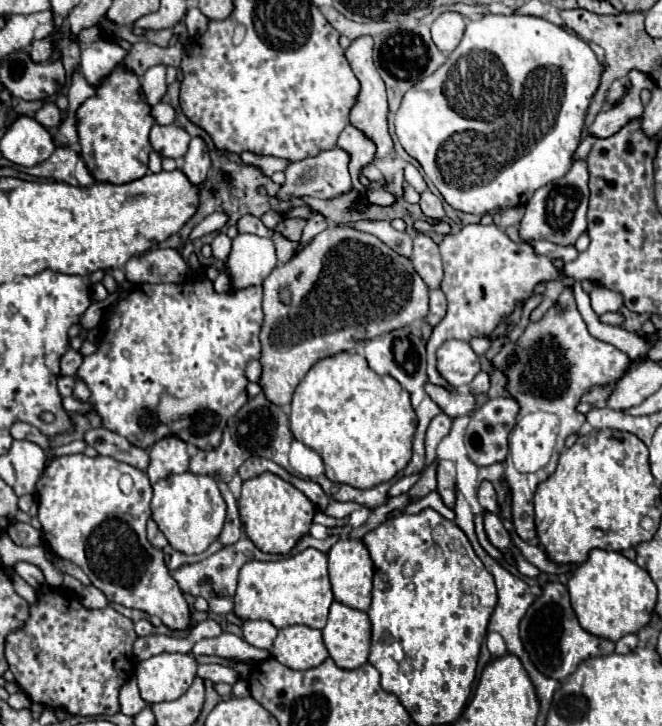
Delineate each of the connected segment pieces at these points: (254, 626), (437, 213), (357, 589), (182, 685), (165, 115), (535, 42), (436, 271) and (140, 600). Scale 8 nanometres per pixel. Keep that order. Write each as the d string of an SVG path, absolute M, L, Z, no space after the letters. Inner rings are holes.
M244 621L244 641L258 649L270 649L278 631L272 623L268 621Z
M426 191L426 193L420 195L420 209L424 211L426 217L436 219L436 221L442 221L446 217L446 211L442 207L442 201L436 195L432 195L430 191Z
M346 539L338 541L330 551L328 551L328 573L330 573L330 583L334 591L334 599L342 605L348 605L358 611L368 611L372 603L372 575L374 575L374 565L368 555L368 549L364 547L362 541L356 539Z
M160 653L138 663L136 679L140 697L152 705L182 697L196 677L196 661L192 655Z
M158 103L158 105L154 105L152 109L150 109L150 115L154 117L154 121L158 123L158 125L172 125L174 123L174 109L172 109L172 105L168 105L168 103Z
M490 13L478 21L470 21L466 25L466 33L464 33L460 45L450 53L450 59L434 75L422 79L404 95L402 105L400 105L396 119L394 119L396 135L398 135L400 145L404 147L404 151L422 165L424 173L436 185L436 189L442 193L442 197L446 199L446 203L450 207L464 211L464 213L486 215L486 213L502 209L502 207L524 205L534 195L536 189L560 179L572 167L572 155L574 155L576 147L580 145L584 119L586 119L590 101L600 87L602 71L604 71L604 65L596 59L590 45L584 39L580 39L576 33L566 31L566 29L546 21L546 19L540 19L540 17L530 17L530 15L506 17L506 15L492 15Z
M418 233L414 235L414 251L412 251L412 263L416 273L424 279L424 283L428 285L430 291L438 289L442 279L444 279L444 271L442 271L442 261L440 261L440 253L438 253L438 245Z
M52 457L36 483L38 519L48 549L56 557L76 563L110 603L156 615L166 627L184 631L192 627L190 607L184 601L180 587L170 577L162 551L154 549L146 539L152 495L152 485L148 483L150 481L142 471L112 457ZM124 473L134 479L130 495L124 495L118 487Z

